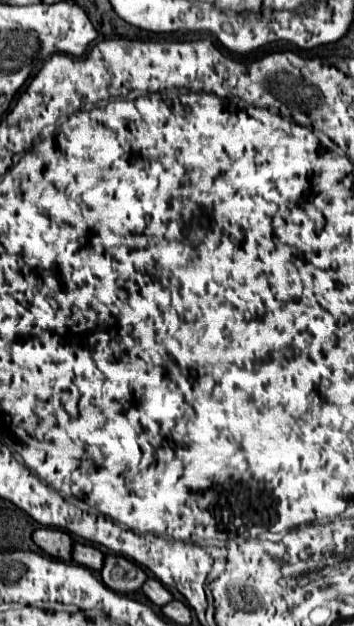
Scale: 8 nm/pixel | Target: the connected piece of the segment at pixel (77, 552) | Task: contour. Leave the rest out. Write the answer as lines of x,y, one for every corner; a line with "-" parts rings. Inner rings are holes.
74,543
74,561
78,565
86,565
88,569
100,571
104,565
104,553
92,545
84,543

